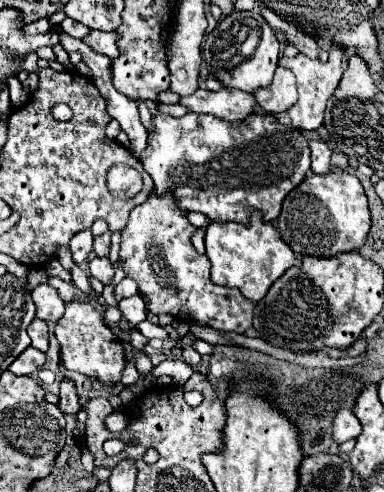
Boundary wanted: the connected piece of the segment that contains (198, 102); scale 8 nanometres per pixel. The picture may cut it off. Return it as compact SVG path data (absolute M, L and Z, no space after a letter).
M198 88L192 96L180 98L180 104L186 106L190 112L212 114L226 122L238 122L254 112L256 100L252 94L246 94L242 90L222 88L218 92L210 92Z

